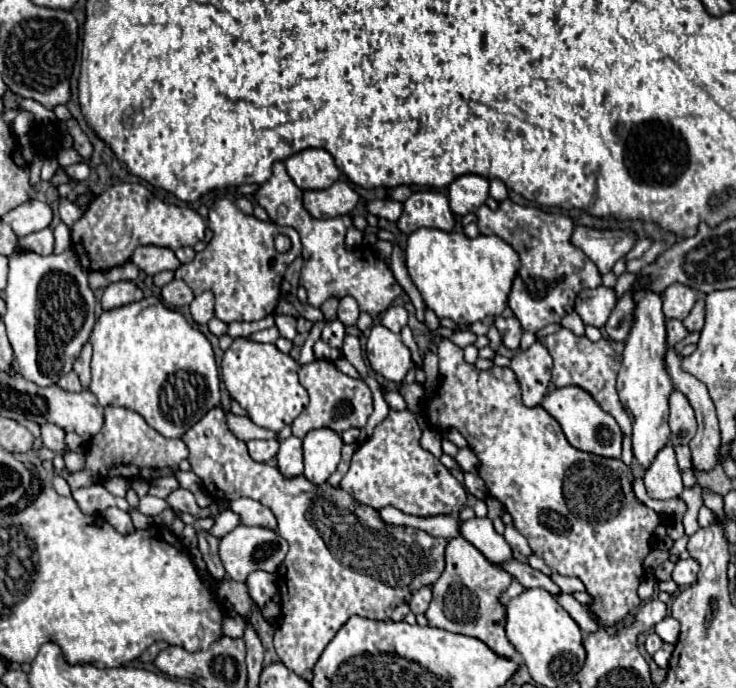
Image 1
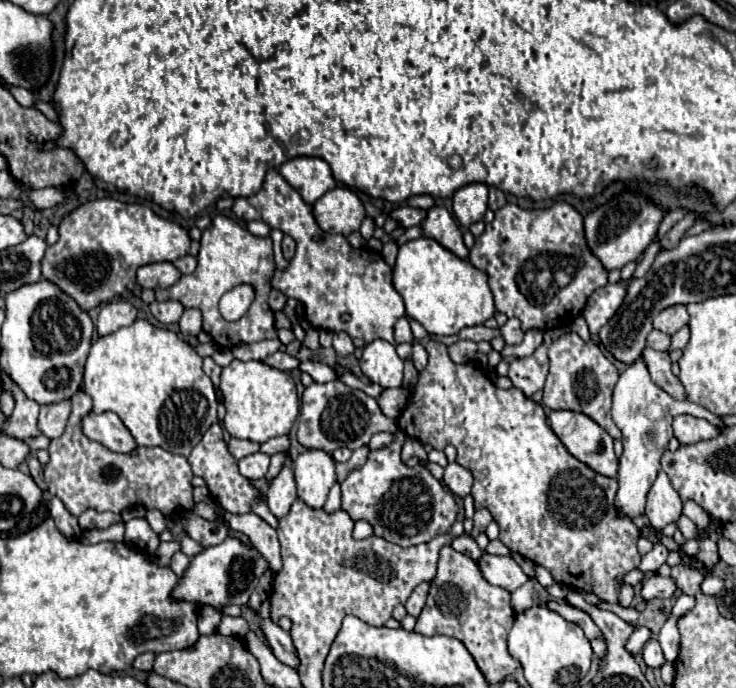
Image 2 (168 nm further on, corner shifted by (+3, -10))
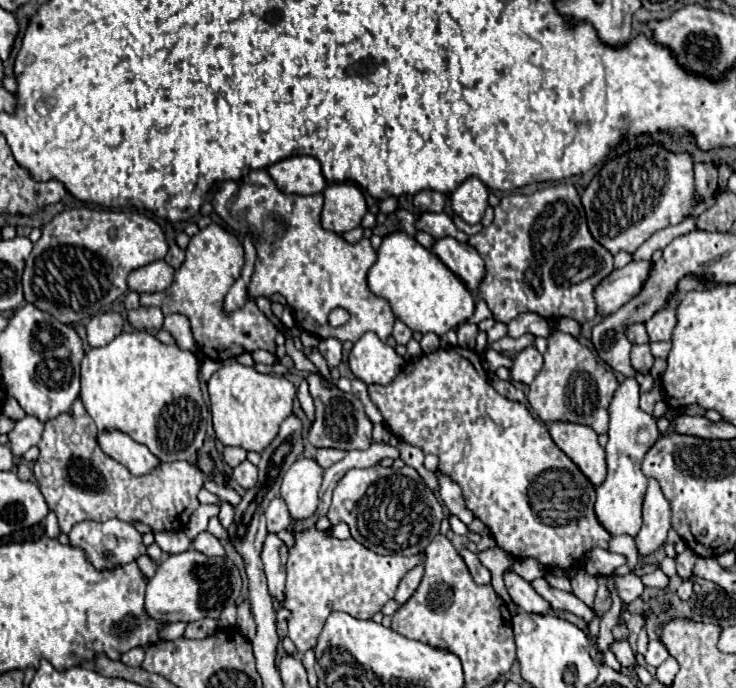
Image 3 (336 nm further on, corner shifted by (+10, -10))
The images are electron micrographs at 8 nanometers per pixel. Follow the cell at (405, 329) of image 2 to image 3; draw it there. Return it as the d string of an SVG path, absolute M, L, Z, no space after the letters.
M395 320L395 328L393 328L393 338L397 340L397 344L407 344L411 340L413 332L407 324L403 324L401 320Z

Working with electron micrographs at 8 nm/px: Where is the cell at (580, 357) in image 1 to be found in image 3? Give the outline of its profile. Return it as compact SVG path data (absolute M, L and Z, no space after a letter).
M559 330L549 338L549 346L543 356L543 370L537 374L527 394L531 410L543 422L585 424L591 426L597 434L607 434L609 404L619 386L615 374L607 370L603 364L599 364L591 350L579 344L575 336Z

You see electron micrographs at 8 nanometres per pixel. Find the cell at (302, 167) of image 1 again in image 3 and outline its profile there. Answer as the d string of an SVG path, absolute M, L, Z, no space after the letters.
M291 156L269 166L277 188L287 194L317 194L327 182L321 172L321 164L313 156Z

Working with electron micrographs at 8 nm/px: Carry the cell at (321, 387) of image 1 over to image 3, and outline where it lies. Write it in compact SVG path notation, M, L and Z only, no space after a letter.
M317 374L307 376L311 396L315 400L315 422L309 432L309 442L315 448L339 448L339 450L367 450L371 446L371 420L367 418L363 404L357 396L341 392L339 388L325 388Z

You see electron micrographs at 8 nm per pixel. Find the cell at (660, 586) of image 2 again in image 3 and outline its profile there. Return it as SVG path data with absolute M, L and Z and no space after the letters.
M609 574L609 576L605 576L605 580L607 580L607 590L609 592L617 590L621 602L625 602L625 604L629 604L631 600L639 598L641 592L643 592L643 588L645 588L643 582L641 582L641 578L635 576L635 574L625 574L625 576Z

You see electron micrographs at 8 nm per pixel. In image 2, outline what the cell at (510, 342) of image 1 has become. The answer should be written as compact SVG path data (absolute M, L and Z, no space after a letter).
M508 318L508 322L500 328L500 336L504 338L506 344L520 344L524 338L524 332L520 330L520 320Z

